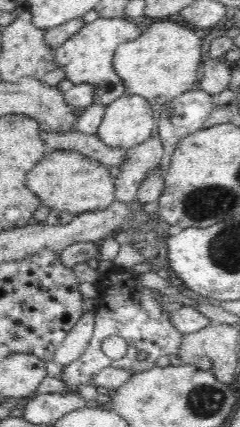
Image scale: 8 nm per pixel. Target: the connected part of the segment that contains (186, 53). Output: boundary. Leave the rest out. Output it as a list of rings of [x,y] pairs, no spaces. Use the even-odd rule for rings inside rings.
[[[170,20],[153,22],[138,38],[118,45],[113,56],[114,69],[124,82],[126,93],[142,96],[151,104],[153,112],[162,113],[178,96],[192,91],[203,65],[202,38],[184,23]]]

